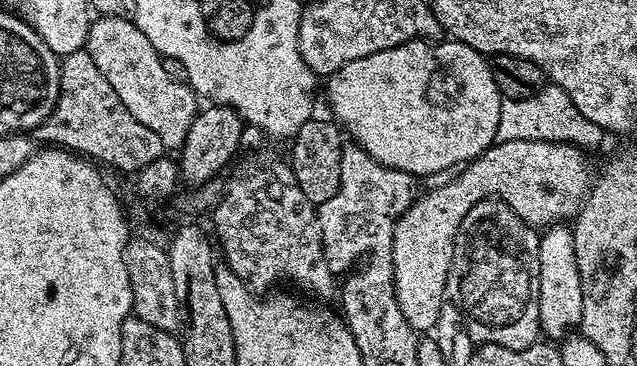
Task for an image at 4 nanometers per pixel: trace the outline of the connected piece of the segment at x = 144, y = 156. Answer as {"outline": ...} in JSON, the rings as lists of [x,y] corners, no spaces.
{"outline":[[[88,50],[64,55],[60,63],[61,91],[55,108],[31,131],[38,143],[64,148],[94,163],[106,162],[117,170],[130,172],[142,170],[151,160],[159,160],[166,153],[163,140],[159,140],[147,124],[139,124],[139,120],[127,112],[123,100],[115,96],[115,88],[107,84],[107,76],[95,68],[95,60],[91,60]]]}

